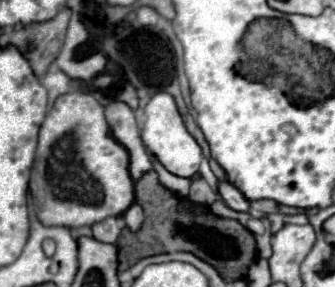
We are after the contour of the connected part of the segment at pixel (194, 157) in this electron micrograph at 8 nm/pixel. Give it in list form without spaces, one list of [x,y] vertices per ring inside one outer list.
[[[158,92],[146,104],[144,114],[146,114],[146,122],[144,122],[144,130],[142,130],[142,140],[144,140],[146,148],[162,162],[162,166],[166,170],[170,170],[172,174],[184,176],[184,178],[190,178],[194,172],[198,172],[198,166],[202,162],[202,150],[196,144],[194,136],[186,130],[174,98],[168,92]]]

